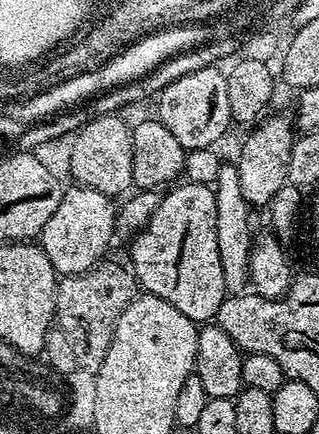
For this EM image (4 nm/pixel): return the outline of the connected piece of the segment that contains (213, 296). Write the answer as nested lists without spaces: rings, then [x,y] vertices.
[[[181,182],[170,187],[164,195],[158,199],[157,208],[144,228],[132,237],[130,244],[133,245],[129,248],[130,261],[128,260],[131,271],[137,277],[138,285],[148,295],[171,302],[175,310],[187,314],[187,318],[194,322],[212,321],[227,295],[223,282],[223,262],[219,262],[219,241],[215,239],[216,191],[207,184]]]

